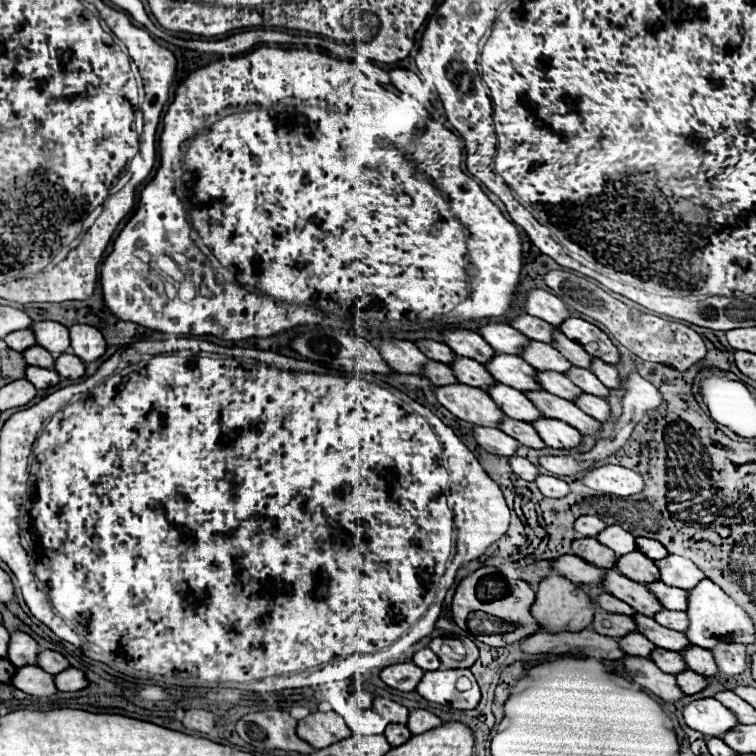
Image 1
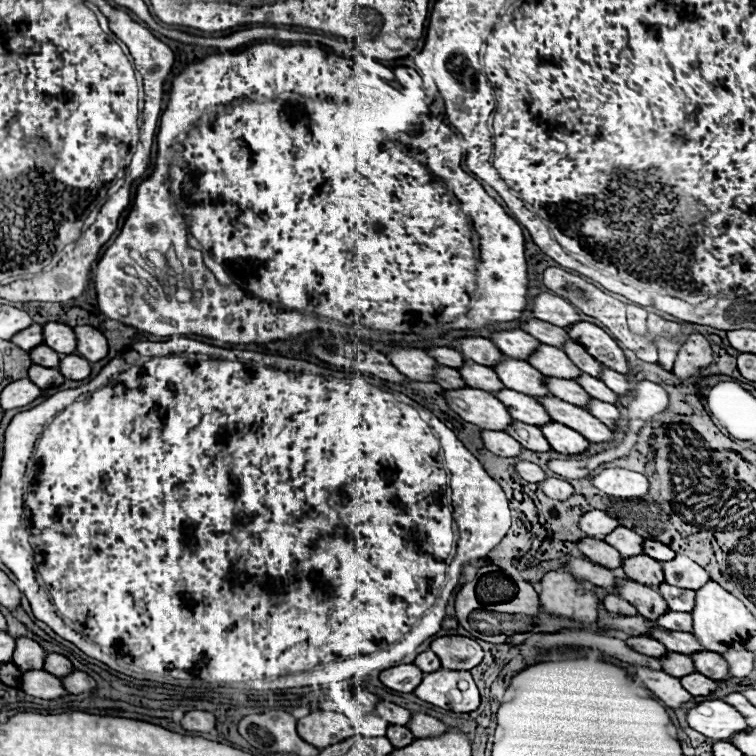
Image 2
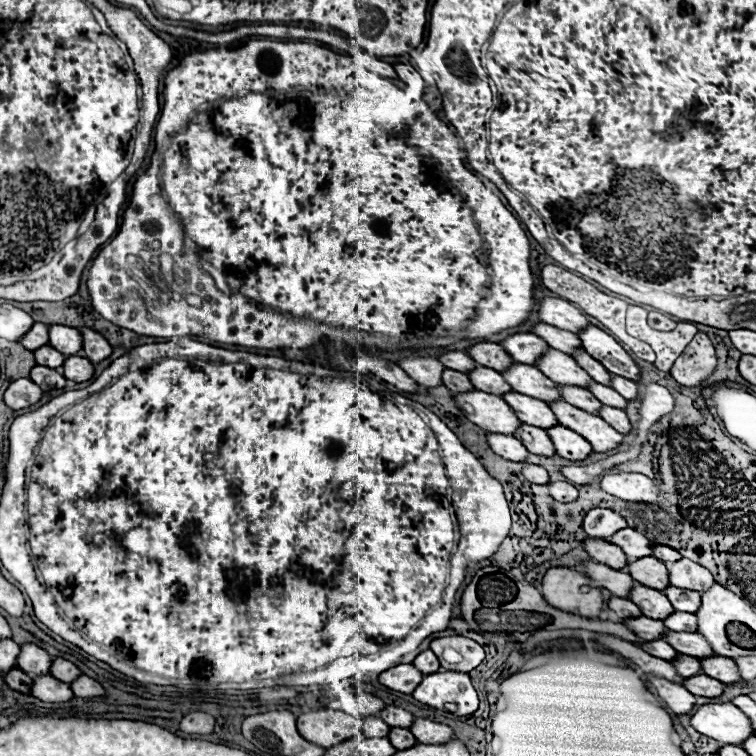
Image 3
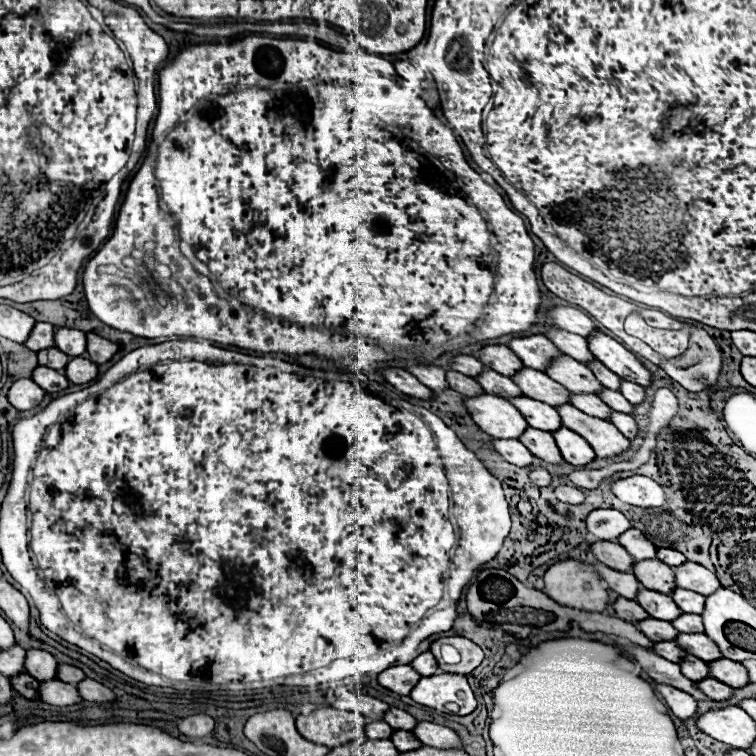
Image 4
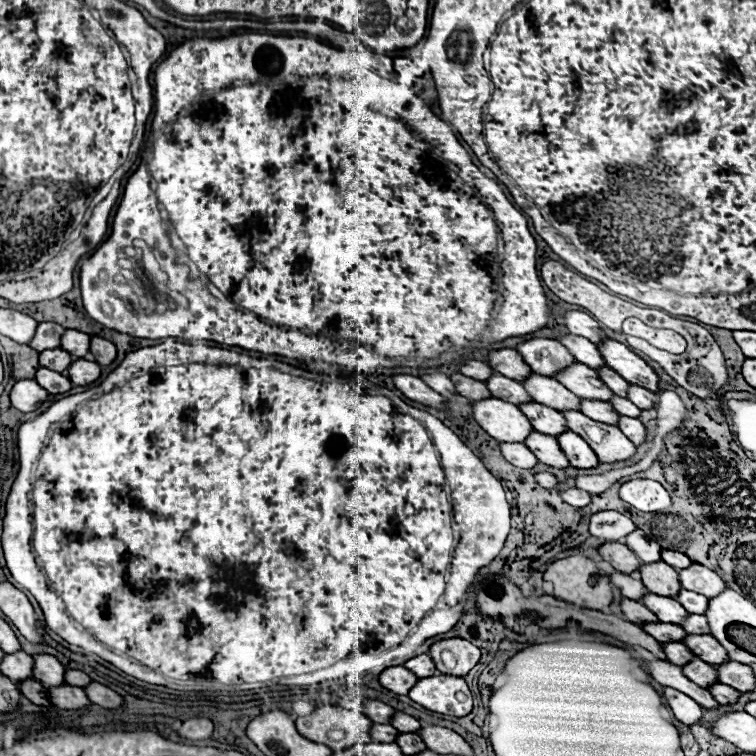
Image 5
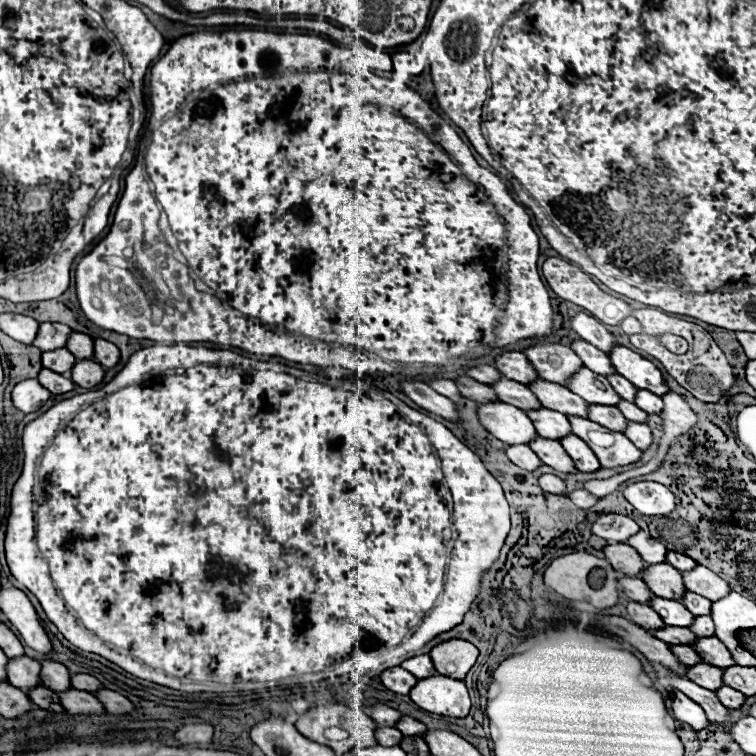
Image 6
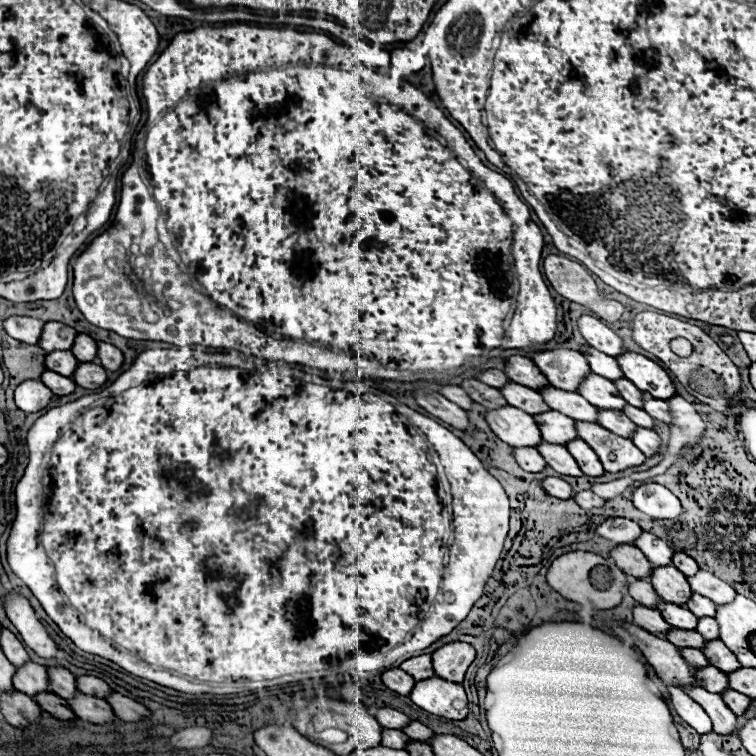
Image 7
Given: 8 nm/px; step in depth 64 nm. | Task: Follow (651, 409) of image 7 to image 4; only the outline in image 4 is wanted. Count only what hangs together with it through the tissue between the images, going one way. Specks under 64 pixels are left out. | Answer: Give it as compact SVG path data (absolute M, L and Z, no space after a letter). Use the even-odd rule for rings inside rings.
M622 380L620 392L632 404L644 404L644 400L646 400L646 390L640 384L634 384L634 382L628 382L628 380Z

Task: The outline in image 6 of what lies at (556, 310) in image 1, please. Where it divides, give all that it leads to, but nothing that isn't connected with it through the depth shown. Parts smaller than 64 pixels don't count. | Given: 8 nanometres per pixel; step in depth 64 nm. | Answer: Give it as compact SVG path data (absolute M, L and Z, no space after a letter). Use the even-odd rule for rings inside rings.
M576 314L572 318L572 330L586 342L590 342L592 346L596 346L602 352L612 352L612 348L616 346L614 336L608 332L608 328L594 316L590 314Z

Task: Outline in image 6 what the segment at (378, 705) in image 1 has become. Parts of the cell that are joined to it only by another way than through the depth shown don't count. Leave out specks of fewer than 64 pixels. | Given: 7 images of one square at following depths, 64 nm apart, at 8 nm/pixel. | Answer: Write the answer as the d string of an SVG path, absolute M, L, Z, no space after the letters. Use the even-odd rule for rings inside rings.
M404 716L404 718L396 724L396 728L398 728L404 736L426 736L426 732L428 732L428 728L426 728L422 722L418 722L418 720L410 718L410 716Z

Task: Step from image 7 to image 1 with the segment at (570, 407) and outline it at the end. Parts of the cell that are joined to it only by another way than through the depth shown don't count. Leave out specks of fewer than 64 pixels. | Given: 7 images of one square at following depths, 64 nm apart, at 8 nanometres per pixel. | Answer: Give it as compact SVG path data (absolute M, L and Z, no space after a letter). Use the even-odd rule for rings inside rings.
M496 354L488 364L488 372L506 386L512 386L516 390L528 392L528 390L542 390L538 384L536 368L532 368L528 362L524 362L520 356L512 354Z

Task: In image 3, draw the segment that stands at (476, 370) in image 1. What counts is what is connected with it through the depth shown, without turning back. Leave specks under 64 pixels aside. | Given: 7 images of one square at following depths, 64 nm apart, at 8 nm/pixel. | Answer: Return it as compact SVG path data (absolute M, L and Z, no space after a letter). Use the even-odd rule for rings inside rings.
M478 366L476 370L472 370L472 374L468 374L472 384L488 394L500 394L504 396L506 392L512 392L512 386L502 378L500 372L486 368L486 366Z

